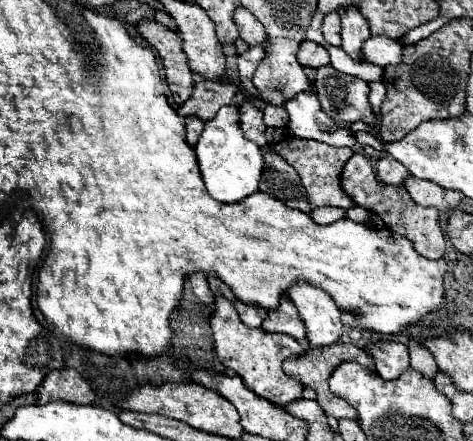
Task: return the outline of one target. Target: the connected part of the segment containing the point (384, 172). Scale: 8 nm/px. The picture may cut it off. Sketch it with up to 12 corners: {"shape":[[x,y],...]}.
{"shape":[[390,154],[376,162],[376,176],[384,184],[402,186],[410,172]]}

